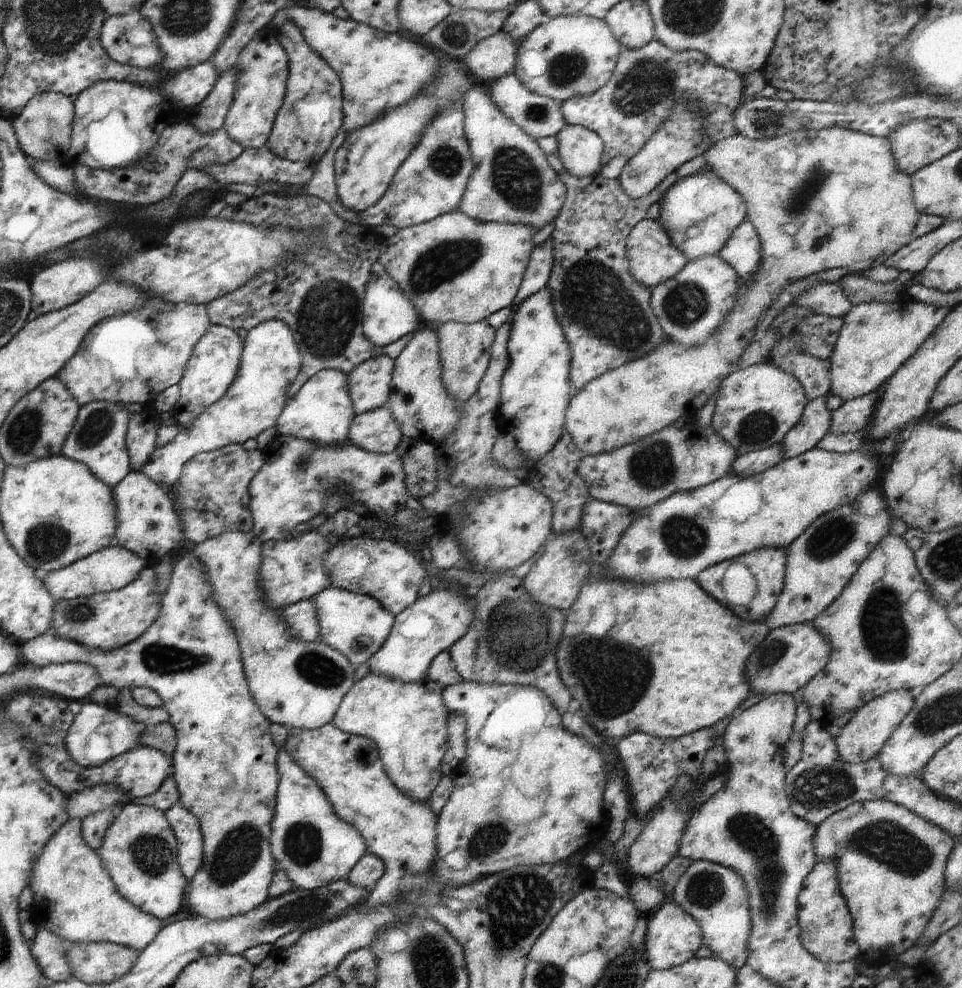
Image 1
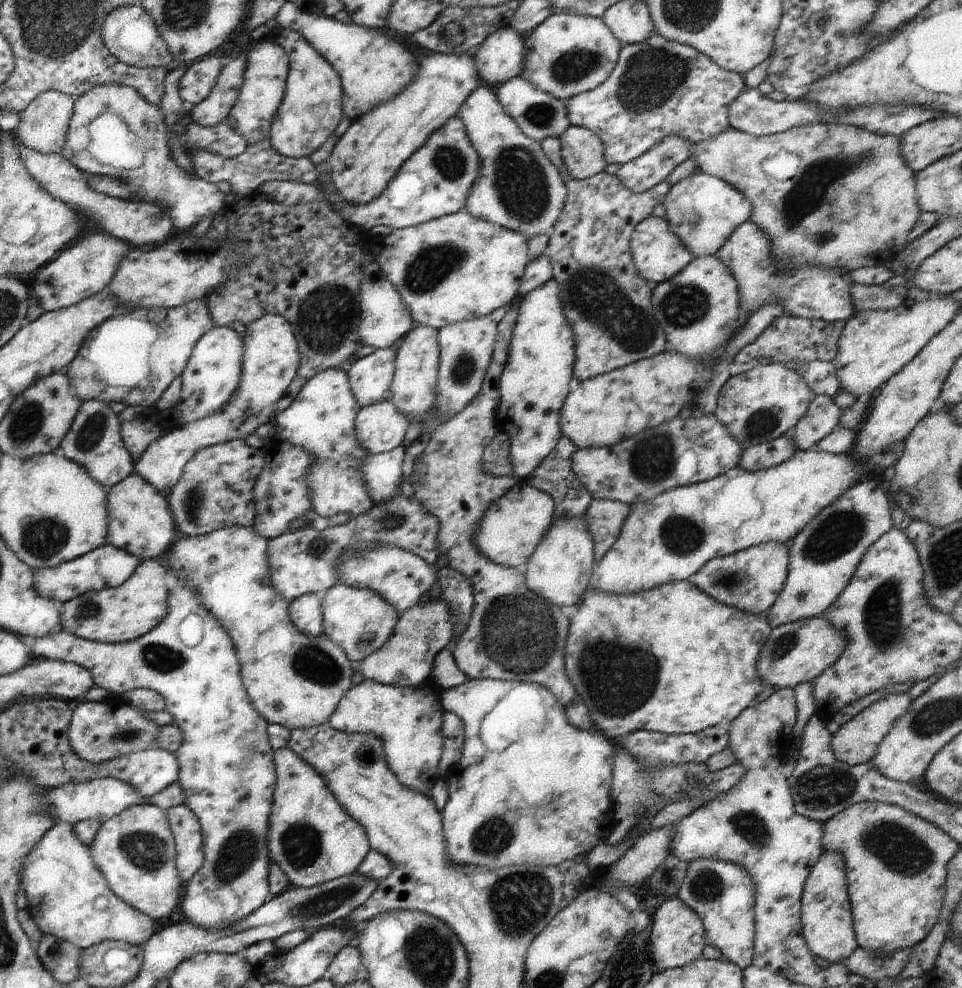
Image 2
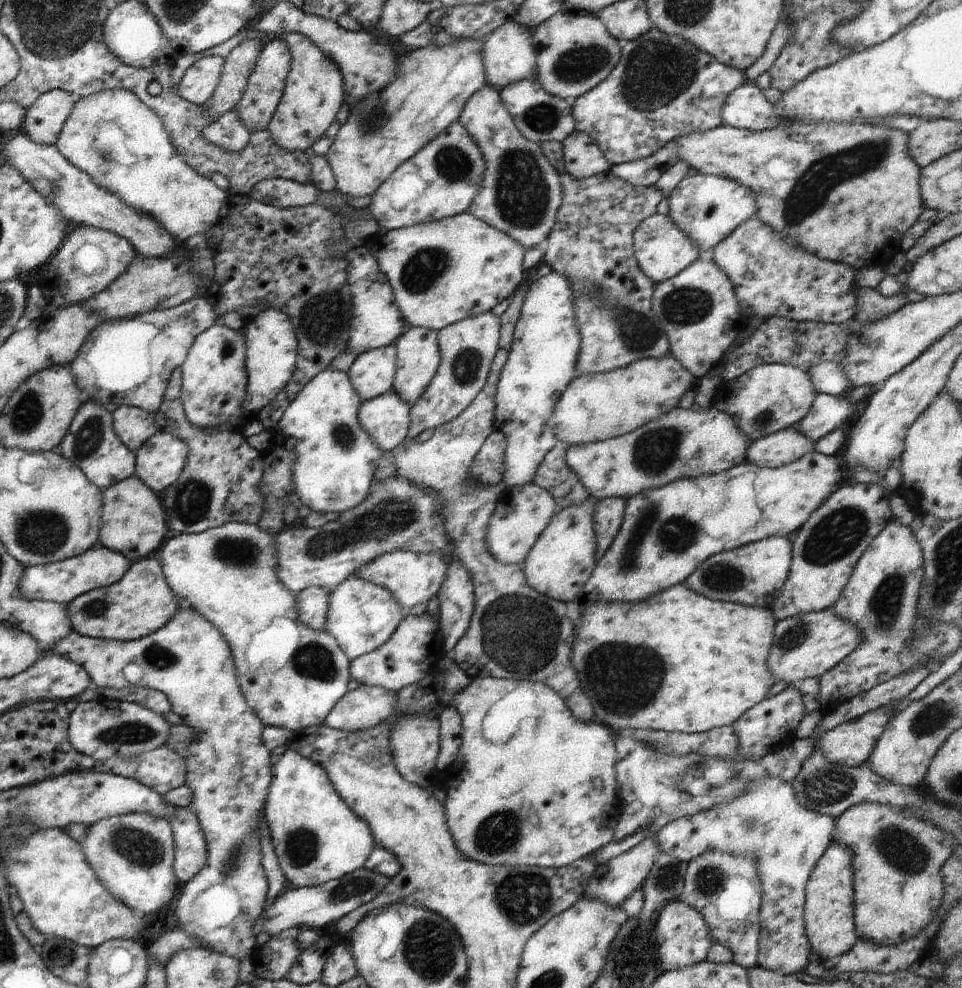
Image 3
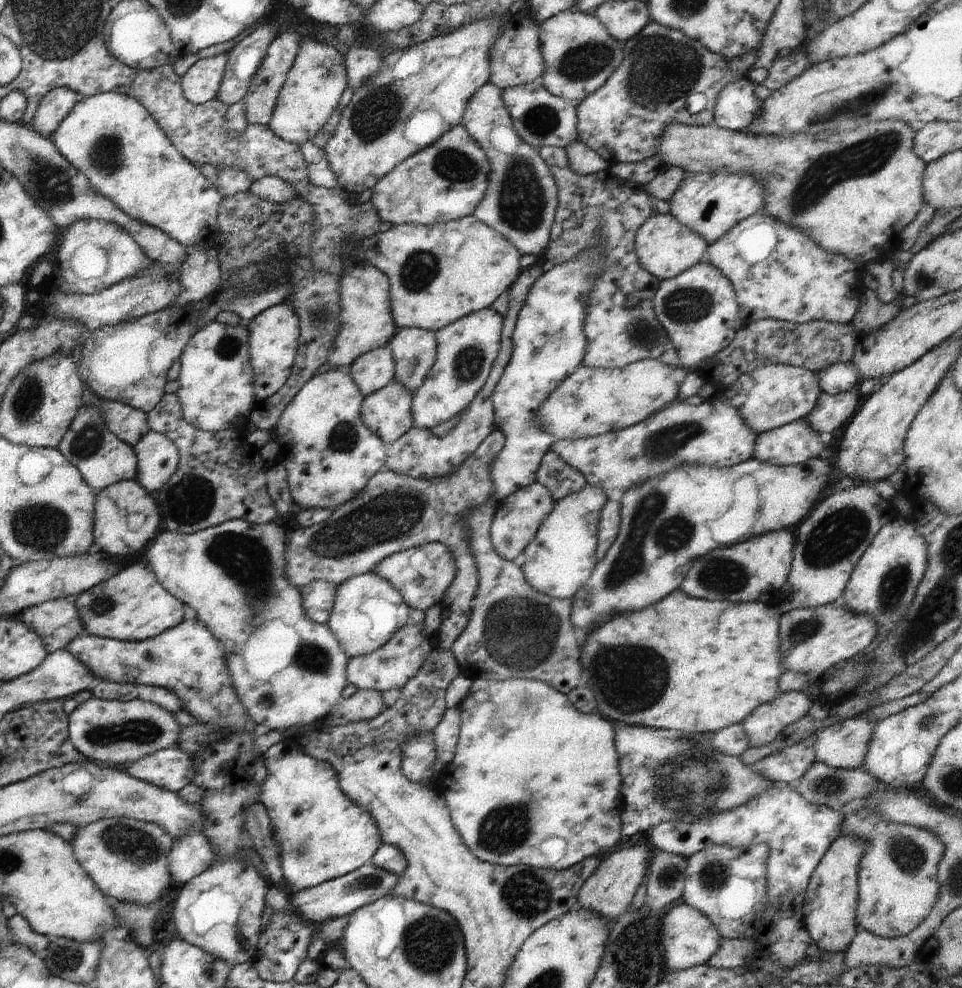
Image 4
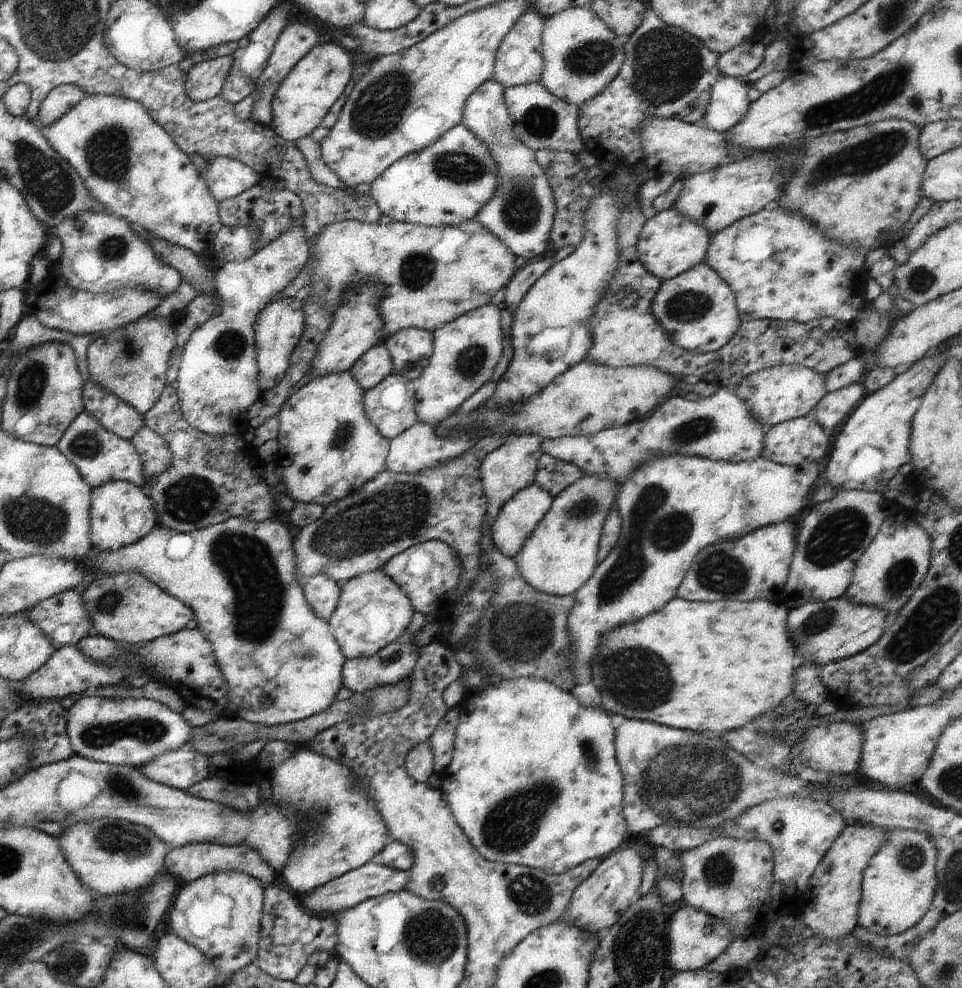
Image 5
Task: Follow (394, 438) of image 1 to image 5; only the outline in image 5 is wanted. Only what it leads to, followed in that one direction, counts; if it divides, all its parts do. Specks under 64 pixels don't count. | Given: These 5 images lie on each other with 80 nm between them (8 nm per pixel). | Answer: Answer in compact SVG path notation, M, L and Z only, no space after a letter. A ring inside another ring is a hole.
M392 374L364 393L366 416L387 439L396 438L418 422L414 404L417 388L417 381Z

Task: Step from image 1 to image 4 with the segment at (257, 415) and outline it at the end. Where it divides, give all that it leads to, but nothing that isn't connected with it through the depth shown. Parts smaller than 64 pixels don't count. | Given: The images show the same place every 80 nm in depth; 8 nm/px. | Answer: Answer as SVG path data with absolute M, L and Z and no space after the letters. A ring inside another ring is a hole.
M290 304L274 305L246 322L256 404L276 394L290 376L299 343L299 318ZM150 431L133 449L138 459L135 479L151 494L160 490L178 468L178 447L164 434Z

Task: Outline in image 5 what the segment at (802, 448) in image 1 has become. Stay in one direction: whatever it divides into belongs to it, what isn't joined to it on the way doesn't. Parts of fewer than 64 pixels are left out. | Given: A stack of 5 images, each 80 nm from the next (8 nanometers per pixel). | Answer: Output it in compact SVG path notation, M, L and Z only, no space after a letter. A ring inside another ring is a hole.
M854 383L843 389L826 393L813 408L811 415L816 424L824 429L833 429L850 416L858 403L866 396L863 384Z

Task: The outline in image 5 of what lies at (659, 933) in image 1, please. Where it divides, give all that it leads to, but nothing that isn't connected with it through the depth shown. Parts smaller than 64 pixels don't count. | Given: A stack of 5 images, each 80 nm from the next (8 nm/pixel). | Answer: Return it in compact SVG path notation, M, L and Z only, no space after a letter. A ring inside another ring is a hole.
M688 904L671 915L666 934L669 942L668 962L678 971L691 971L705 967L721 952L724 952L727 944L738 936L733 929L726 926L723 920Z

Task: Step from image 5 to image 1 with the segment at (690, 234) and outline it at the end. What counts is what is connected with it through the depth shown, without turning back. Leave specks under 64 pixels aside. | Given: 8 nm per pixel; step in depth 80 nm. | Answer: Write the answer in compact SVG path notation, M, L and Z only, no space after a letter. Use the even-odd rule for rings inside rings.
M642 219L635 224L626 239L626 254L632 276L649 289L674 278L689 261L686 255L676 248L664 227L657 220Z

